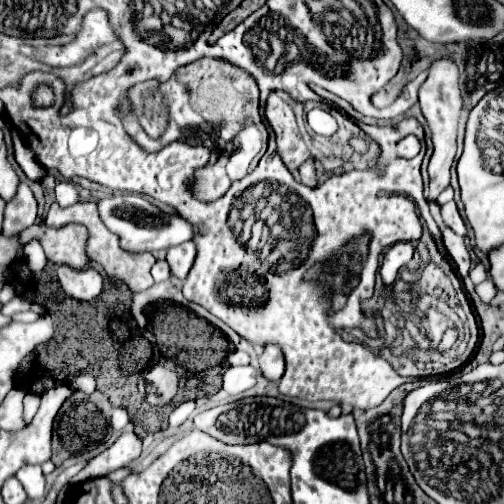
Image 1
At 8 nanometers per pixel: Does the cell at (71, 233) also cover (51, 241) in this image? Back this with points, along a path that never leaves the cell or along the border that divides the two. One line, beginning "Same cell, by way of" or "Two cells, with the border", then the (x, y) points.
Same cell, by way of (61, 238)

